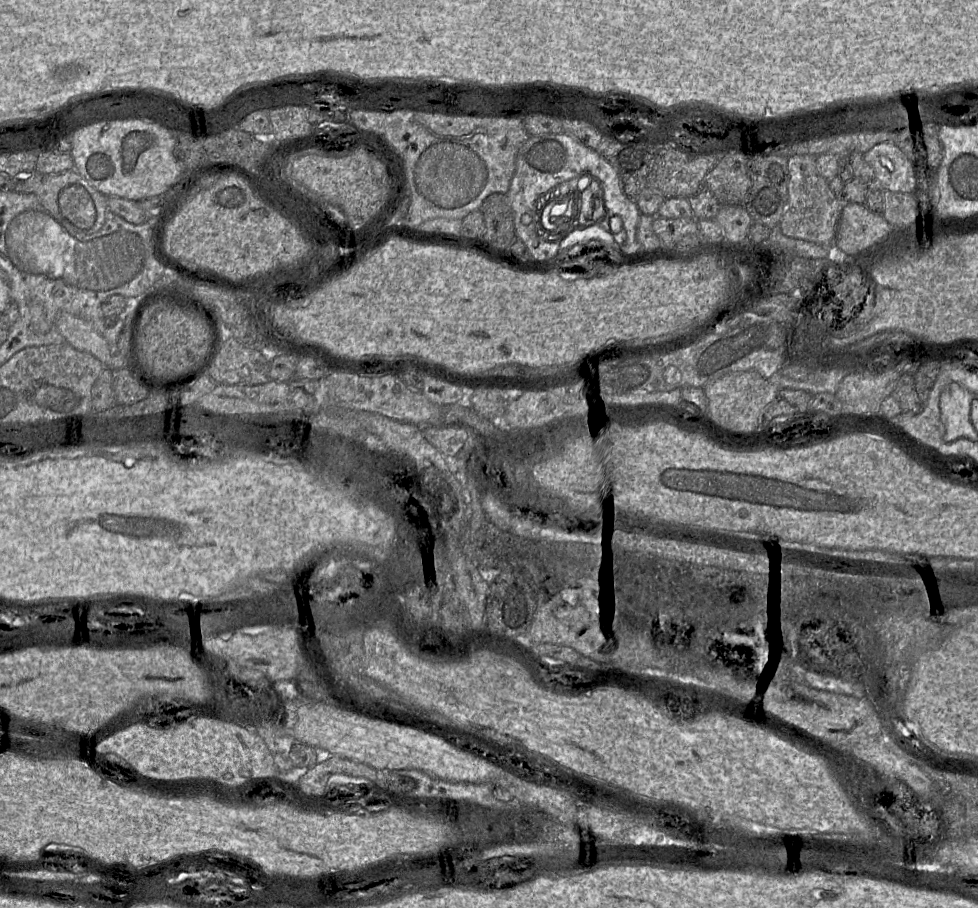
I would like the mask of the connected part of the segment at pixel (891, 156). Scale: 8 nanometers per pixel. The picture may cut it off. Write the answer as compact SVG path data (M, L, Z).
M879 143L863 157L872 167L880 188L912 195L913 166L893 143Z

